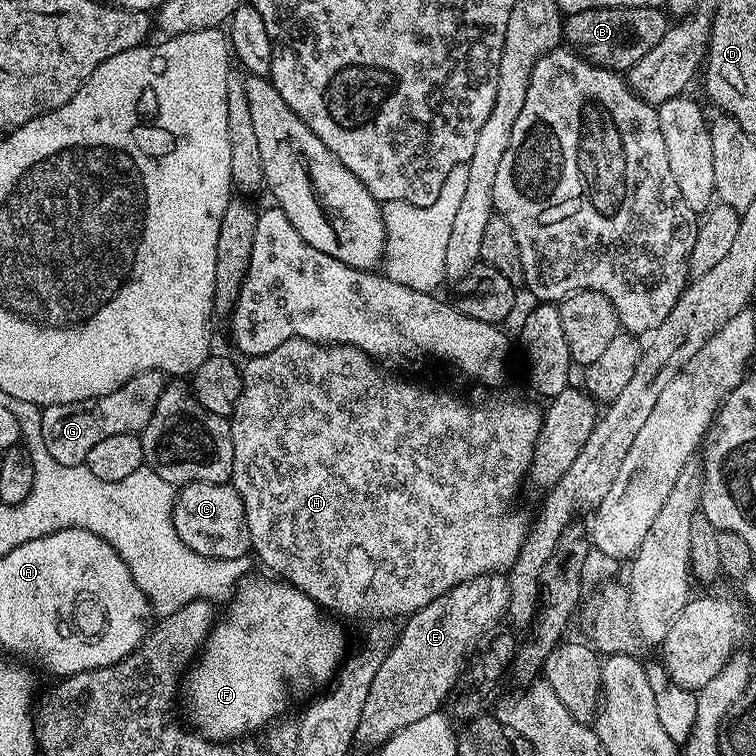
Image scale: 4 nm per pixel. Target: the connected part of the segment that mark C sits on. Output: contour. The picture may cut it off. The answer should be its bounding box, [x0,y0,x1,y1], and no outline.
[172,482,252,560]

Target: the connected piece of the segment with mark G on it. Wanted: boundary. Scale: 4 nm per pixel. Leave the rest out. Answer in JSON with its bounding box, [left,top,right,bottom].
[42,372,166,466]

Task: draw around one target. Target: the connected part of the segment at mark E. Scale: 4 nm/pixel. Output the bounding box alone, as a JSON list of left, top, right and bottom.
[355,574,508,750]

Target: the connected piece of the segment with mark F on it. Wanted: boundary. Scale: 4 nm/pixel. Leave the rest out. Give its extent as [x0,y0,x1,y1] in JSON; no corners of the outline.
[186,578,346,742]

